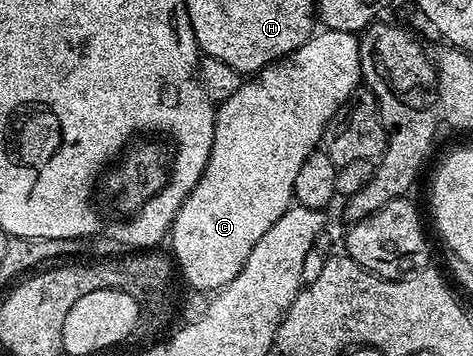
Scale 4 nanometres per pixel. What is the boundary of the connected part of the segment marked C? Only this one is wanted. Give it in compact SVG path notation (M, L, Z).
M321 29L311 36L299 49L295 49L290 53L290 55L285 55L282 59L277 59L269 64L269 66L263 68L263 70L256 72L252 77L246 78L241 84L239 93L234 93L225 104L216 108L215 114L217 120L215 121L215 133L211 141L211 153L207 157L207 165L203 169L199 181L191 189L189 196L183 201L183 205L177 208L177 216L173 218L171 228L174 255L172 255L172 258L179 268L180 278L182 280L185 278L190 283L188 286L192 290L216 293L222 287L227 286L237 276L239 269L243 269L243 265L247 261L251 249L255 249L255 241L259 241L259 237L263 237L263 233L267 233L267 229L271 229L271 225L275 225L275 221L279 221L279 217L283 217L285 210L294 202L293 186L295 185L295 177L299 173L299 168L302 167L303 161L307 161L309 155L318 150L325 133L326 125L335 117L337 110L346 106L352 100L353 92L358 90L361 82L360 38L351 31Z

